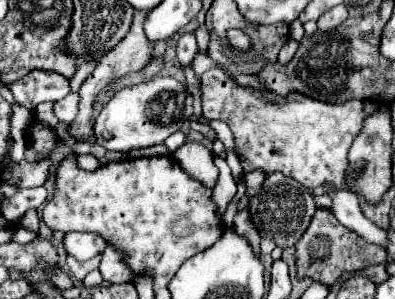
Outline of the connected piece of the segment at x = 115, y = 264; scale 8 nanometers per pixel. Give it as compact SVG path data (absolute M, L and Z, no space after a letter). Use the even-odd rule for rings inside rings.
M108 245L100 257L100 273L106 283L126 283L134 279L134 273L124 265L122 255L112 245Z

